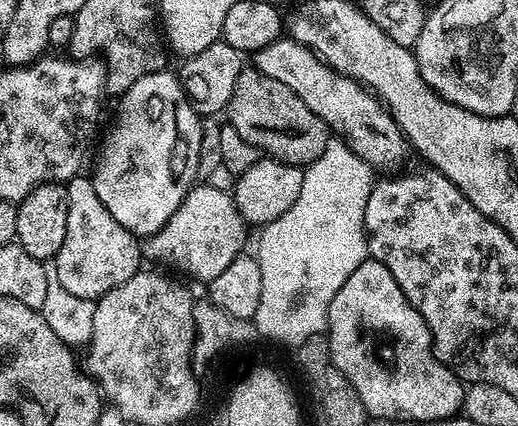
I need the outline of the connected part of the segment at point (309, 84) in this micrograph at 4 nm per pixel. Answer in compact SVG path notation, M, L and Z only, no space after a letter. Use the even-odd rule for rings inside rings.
M290 37L274 39L260 51L254 52L253 59L254 70L273 77L273 81L281 81L281 85L289 85L289 89L293 89L293 93L297 93L297 97L301 97L301 101L305 101L305 105L309 105L309 109L313 109L313 113L317 113L317 117L325 121L327 128L347 143L349 149L353 149L353 153L357 153L357 157L361 157L361 161L365 161L376 172L391 173L404 166L402 163L406 161L407 151L409 152L407 136L387 111L386 105L378 96L371 94L362 83L349 78L348 75L337 73L305 45Z

